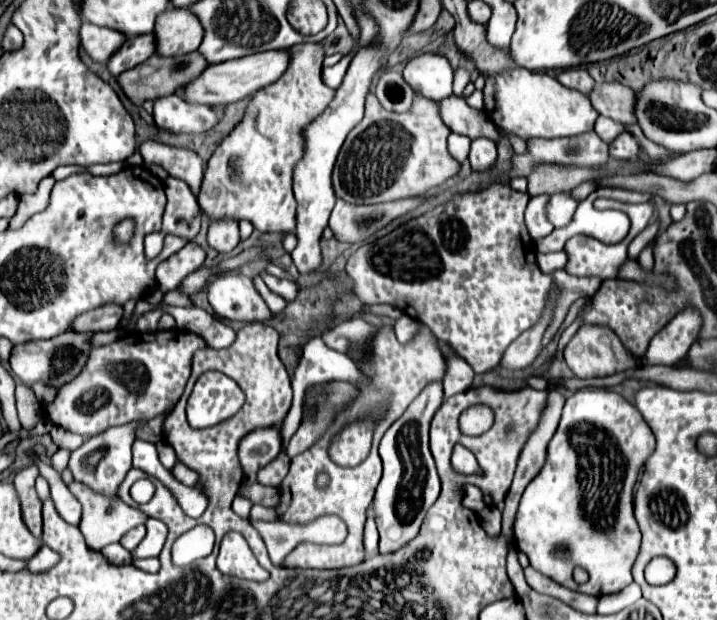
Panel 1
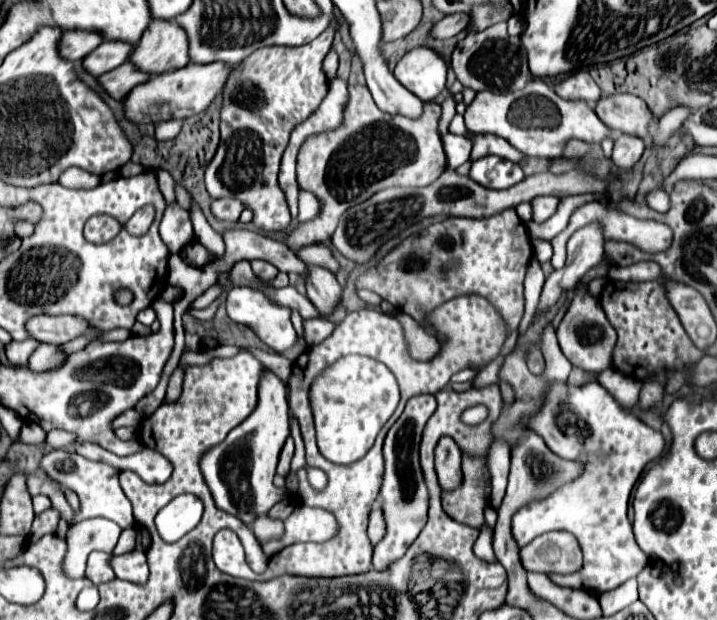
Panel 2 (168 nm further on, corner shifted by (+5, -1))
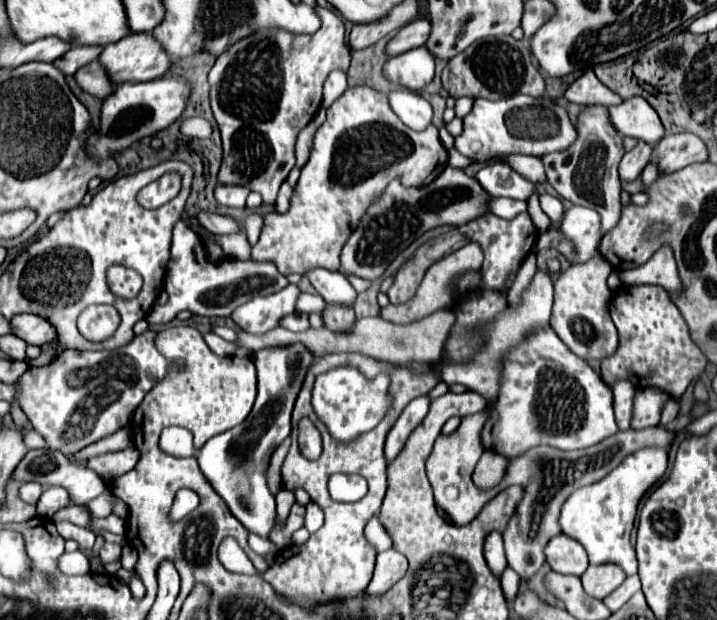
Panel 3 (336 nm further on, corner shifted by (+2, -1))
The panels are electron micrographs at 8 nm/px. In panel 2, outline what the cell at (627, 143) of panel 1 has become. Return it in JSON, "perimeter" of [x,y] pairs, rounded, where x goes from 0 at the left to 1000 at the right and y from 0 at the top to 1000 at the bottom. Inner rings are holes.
{"perimeter":[[[862,218],[856,227],[854,260],[865,273],[879,273],[898,247],[898,227],[881,218]]]}

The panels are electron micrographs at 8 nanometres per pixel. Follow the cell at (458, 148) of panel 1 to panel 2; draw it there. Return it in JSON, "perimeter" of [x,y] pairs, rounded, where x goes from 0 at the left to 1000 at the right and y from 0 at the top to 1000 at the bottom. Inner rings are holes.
{"perimeter":[[[742,127],[742,144],[736,147],[711,147],[711,150],[683,150],[669,147],[664,150],[661,163],[650,173],[647,182],[650,195],[650,218],[623,215],[616,224],[619,244],[625,253],[625,269],[636,273],[656,256],[658,244],[658,218],[695,218],[720,240],[725,240],[736,253],[756,253],[756,256],[781,256],[789,231],[795,224],[809,224],[817,231],[837,231],[840,224],[851,221],[851,208],[834,192],[834,185],[815,166],[815,163],[789,163],[773,150],[753,127]]]}

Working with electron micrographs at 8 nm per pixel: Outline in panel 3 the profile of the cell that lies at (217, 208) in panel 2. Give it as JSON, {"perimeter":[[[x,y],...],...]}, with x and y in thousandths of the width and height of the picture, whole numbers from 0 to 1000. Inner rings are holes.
{"perimeter":[[[303,298],[303,305],[300,305],[303,327],[314,331],[314,334],[328,334],[328,337],[339,337],[342,334],[344,315],[347,315],[347,305],[342,305],[342,302]]]}

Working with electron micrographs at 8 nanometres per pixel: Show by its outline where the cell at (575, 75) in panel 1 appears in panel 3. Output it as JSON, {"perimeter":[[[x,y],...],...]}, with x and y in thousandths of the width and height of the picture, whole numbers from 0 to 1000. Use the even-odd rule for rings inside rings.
{"perimeter":[[[824,111],[816,115],[805,131],[799,131],[785,156],[796,166],[805,166],[805,169],[841,169],[841,173],[861,169],[869,163],[861,150],[847,144],[830,124],[830,118]]]}

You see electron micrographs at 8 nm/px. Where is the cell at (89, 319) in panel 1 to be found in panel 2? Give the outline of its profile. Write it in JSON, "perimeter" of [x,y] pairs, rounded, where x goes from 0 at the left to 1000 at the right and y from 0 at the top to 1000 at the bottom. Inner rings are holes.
{"perimeter":[[[50,508],[42,511],[36,521],[36,534],[45,547],[56,553],[73,553],[73,556],[86,556],[95,553],[114,537],[120,537],[126,527],[120,527],[120,518],[112,511],[98,511],[98,508]]]}

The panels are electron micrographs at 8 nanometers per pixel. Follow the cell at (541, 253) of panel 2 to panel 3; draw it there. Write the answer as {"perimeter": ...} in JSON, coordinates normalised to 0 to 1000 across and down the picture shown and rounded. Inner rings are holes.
{"perimeter":[[[702,260],[679,263],[662,285],[685,318],[713,318],[738,324],[738,318],[749,311],[746,295],[727,285]]]}

